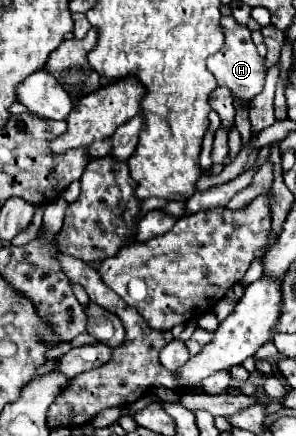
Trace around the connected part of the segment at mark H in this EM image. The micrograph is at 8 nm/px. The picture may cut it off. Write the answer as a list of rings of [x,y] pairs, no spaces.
[[[223,16],[221,26],[225,32],[225,44],[217,54],[207,58],[207,68],[215,76],[217,84],[227,86],[233,92],[233,96],[239,96],[249,102],[253,96],[257,96],[263,90],[265,72],[267,72],[265,58],[257,54],[257,48],[251,40],[251,32],[245,26],[239,26],[233,16]]]

